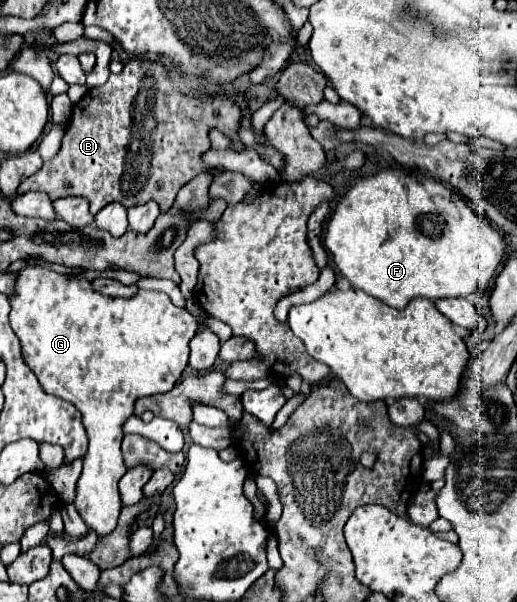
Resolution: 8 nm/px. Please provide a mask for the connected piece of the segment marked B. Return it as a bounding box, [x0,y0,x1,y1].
[17,59,245,215]

